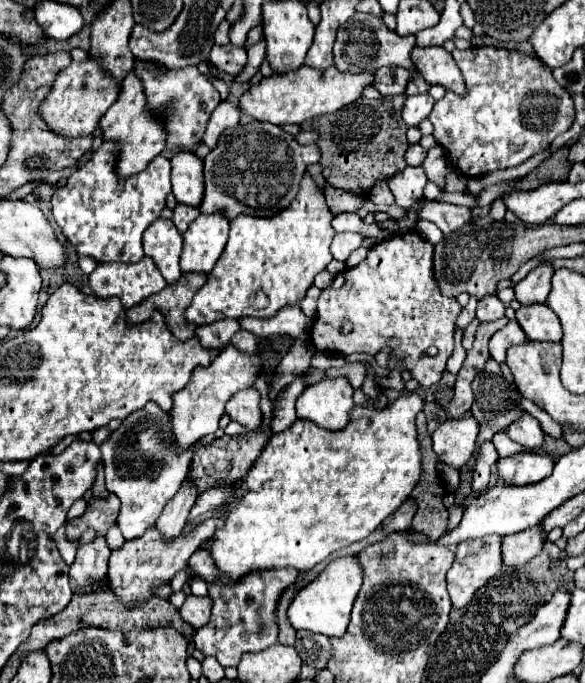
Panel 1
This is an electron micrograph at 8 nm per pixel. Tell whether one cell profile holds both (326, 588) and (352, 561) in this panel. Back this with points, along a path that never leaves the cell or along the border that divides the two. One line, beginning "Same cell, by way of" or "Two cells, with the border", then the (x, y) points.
Same cell, by way of (341, 575)

